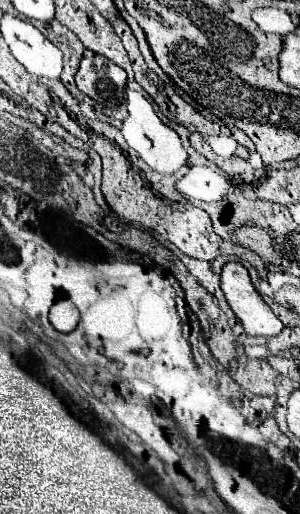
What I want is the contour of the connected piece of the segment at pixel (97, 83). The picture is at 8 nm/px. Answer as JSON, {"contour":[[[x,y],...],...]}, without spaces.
{"contour":[[[88,54],[82,58],[76,86],[90,96],[94,102],[102,102],[106,108],[116,108],[124,102],[126,72],[98,54]]]}

